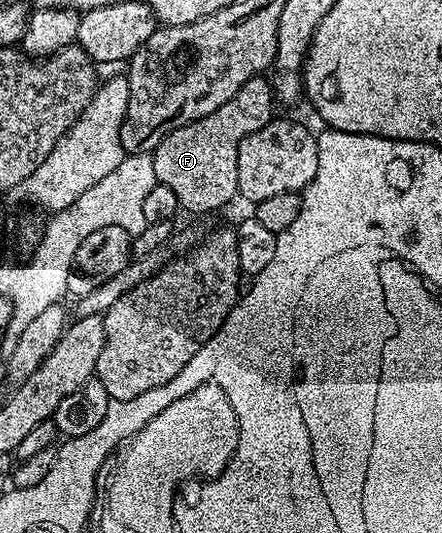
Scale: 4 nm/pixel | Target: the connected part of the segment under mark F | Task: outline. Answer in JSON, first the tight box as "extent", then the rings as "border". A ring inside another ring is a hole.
{"extent":[151,76,275,214],"border":[[[258,76],[247,80],[227,104],[215,108],[207,116],[195,120],[178,130],[172,130],[151,151],[158,183],[175,192],[178,207],[193,214],[209,214],[221,210],[232,198],[238,197],[239,144],[251,132],[272,122],[275,117],[275,90],[268,77]]]}

